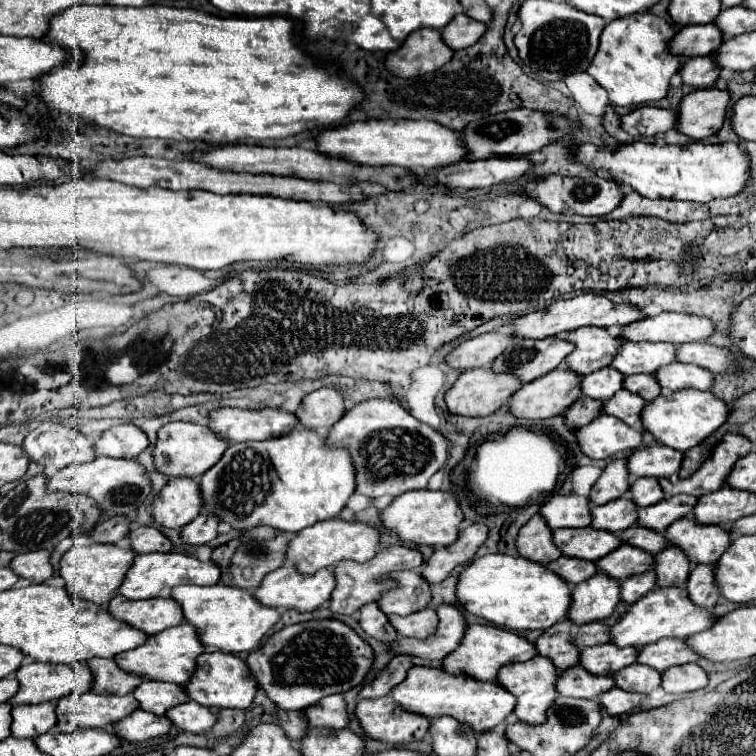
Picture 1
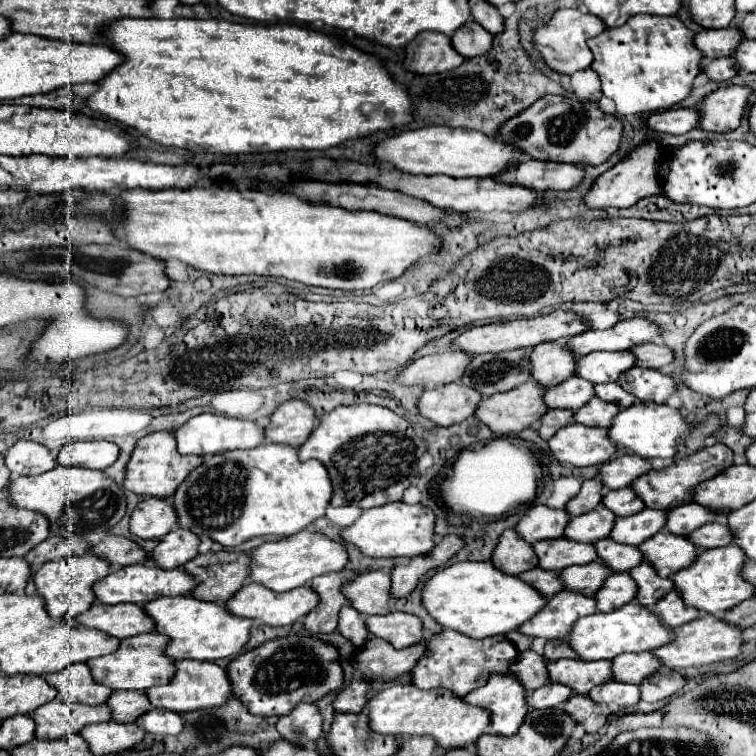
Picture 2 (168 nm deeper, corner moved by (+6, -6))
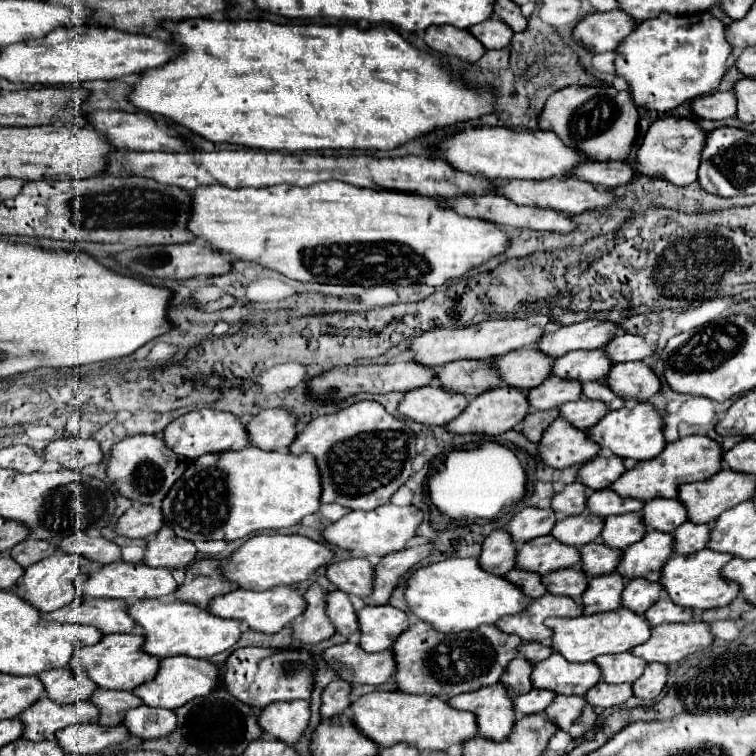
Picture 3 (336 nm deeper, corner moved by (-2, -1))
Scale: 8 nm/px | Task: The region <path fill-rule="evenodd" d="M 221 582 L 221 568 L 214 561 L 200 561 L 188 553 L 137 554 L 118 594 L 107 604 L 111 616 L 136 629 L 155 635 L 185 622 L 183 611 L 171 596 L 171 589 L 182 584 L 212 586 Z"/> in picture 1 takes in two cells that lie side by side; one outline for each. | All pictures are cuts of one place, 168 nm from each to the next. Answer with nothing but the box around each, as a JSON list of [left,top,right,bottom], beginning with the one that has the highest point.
[[118,553,221,600],[107,595,185,635]]

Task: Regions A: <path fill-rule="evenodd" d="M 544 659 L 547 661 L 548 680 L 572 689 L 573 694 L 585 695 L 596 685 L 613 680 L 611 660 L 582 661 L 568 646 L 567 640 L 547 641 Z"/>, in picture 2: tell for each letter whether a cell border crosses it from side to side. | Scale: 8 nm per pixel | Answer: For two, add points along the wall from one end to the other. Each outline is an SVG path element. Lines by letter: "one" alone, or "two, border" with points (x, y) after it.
A: two, border (574, 657), (562, 657), (547, 661)

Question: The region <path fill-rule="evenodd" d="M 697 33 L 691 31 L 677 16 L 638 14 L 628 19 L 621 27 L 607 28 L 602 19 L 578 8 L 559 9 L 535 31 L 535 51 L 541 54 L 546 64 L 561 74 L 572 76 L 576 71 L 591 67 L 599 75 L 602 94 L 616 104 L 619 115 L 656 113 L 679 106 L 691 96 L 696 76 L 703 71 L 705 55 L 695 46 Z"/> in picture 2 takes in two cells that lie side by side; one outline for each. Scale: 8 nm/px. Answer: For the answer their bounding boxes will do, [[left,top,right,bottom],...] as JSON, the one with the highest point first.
[[533,7,606,76],[588,14,706,115]]

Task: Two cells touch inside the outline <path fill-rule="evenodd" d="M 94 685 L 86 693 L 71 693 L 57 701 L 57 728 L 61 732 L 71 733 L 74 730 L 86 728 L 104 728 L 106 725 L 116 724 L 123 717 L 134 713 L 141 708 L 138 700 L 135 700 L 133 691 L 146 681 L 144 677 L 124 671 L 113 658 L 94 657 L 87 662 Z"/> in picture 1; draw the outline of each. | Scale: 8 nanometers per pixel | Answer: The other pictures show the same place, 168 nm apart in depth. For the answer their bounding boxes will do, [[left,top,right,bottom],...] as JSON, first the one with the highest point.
[[87,657,146,695],[57,693,140,733]]

